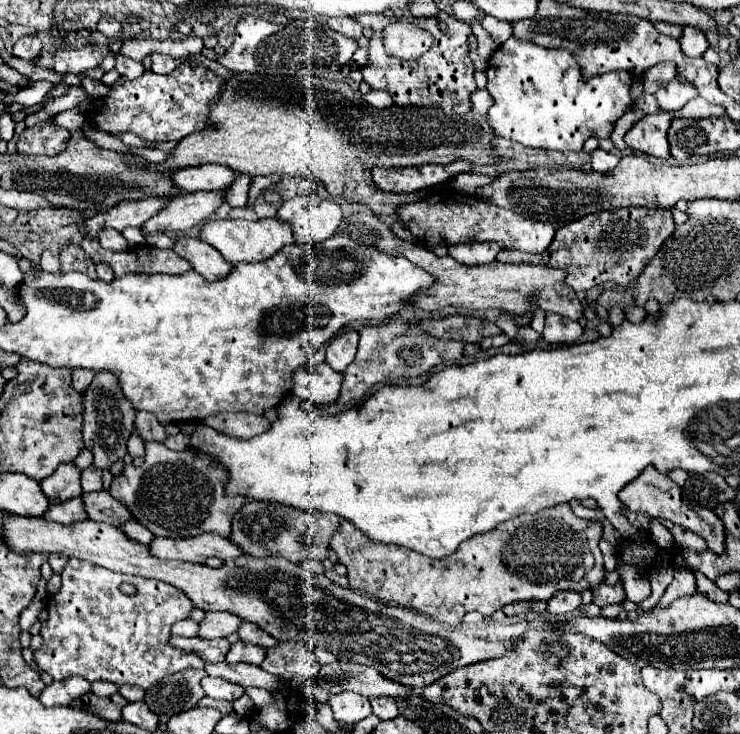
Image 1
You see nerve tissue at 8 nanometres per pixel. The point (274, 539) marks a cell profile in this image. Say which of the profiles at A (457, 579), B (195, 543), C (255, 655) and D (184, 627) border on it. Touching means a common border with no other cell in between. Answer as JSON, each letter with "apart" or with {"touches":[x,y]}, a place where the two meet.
{"A":{"touches":[335,533]},"B":{"touches":[236,545]},"C":"apart","D":"apart"}

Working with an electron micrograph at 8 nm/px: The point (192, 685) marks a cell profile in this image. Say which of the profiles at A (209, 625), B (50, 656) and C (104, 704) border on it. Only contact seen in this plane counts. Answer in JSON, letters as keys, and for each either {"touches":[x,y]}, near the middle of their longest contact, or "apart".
{"A":"apart","B":{"touches":[172,674]},"C":"apart"}

